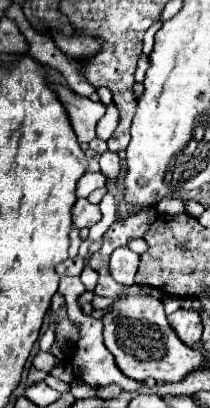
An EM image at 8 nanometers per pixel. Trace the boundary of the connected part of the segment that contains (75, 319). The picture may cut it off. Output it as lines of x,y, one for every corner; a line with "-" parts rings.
77,276
61,277
58,292
65,298
69,320
79,328
79,340
75,342
75,346
73,346
73,350
71,350
71,354
69,354
69,362
71,362
71,366
73,366
73,374
75,374
81,382
85,382
85,384
89,384
89,386
93,386
93,388
117,384
117,386
121,386
121,390
125,390
125,392
139,392
139,390
143,388
143,384
141,384
141,382
135,382
133,378
127,378
127,376
115,366
115,360
111,358
111,352
105,348
103,341
103,322
101,322
101,320
95,320
95,318
91,318
91,316
85,316
85,314
81,312
78,299
79,294
85,292
83,282
81,282

